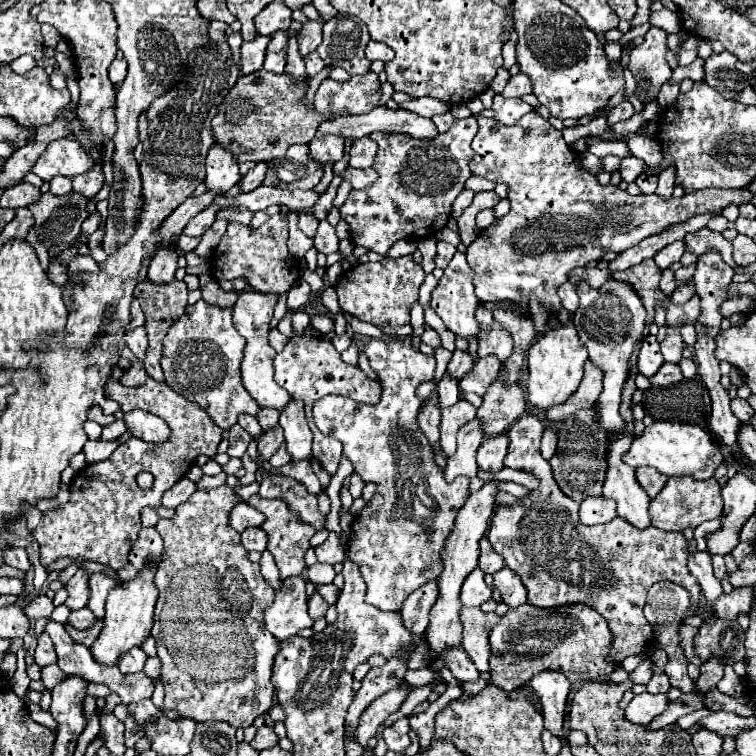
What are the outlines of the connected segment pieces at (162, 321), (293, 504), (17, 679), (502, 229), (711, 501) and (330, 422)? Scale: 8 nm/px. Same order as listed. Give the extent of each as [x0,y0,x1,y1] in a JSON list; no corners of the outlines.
[[134,281,188,381],[260,477,326,529],[10,647,31,698],[468,111,754,311],[650,475,722,531],[314,337,470,611]]

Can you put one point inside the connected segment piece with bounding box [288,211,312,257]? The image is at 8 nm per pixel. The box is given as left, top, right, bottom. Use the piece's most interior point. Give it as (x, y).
(298, 244)

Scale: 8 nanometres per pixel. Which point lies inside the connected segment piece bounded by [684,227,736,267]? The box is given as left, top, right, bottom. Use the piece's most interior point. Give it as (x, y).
(697, 243)

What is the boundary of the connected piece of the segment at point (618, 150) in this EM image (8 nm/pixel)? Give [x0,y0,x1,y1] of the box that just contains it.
[586,137,630,157]

